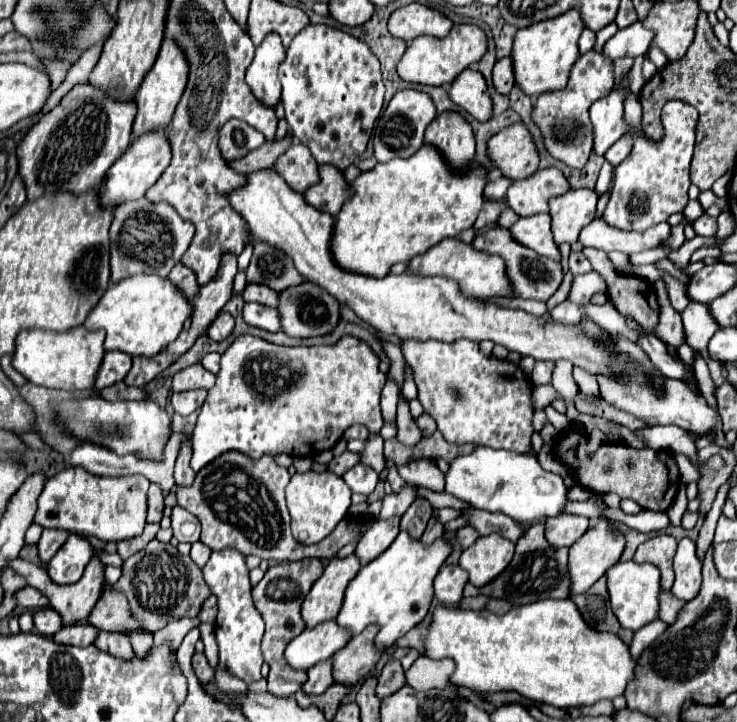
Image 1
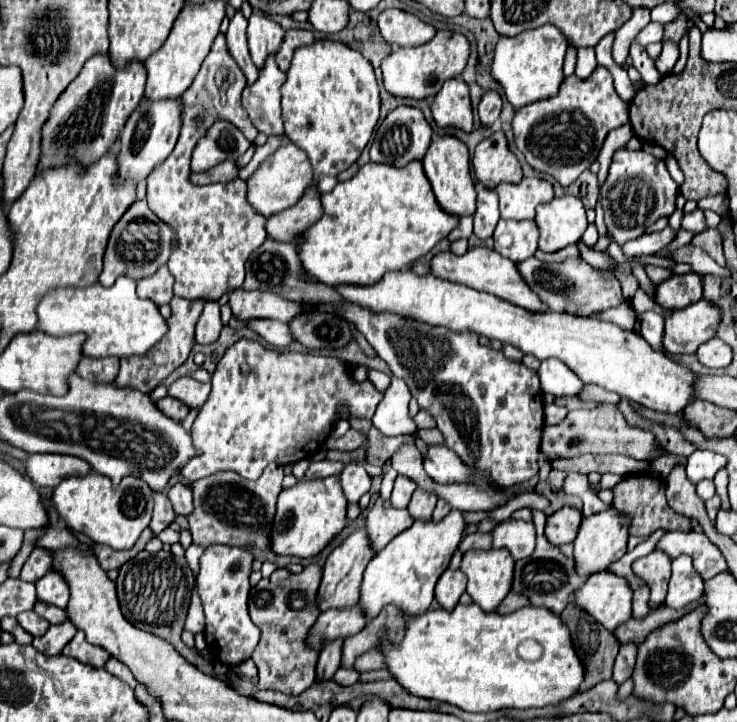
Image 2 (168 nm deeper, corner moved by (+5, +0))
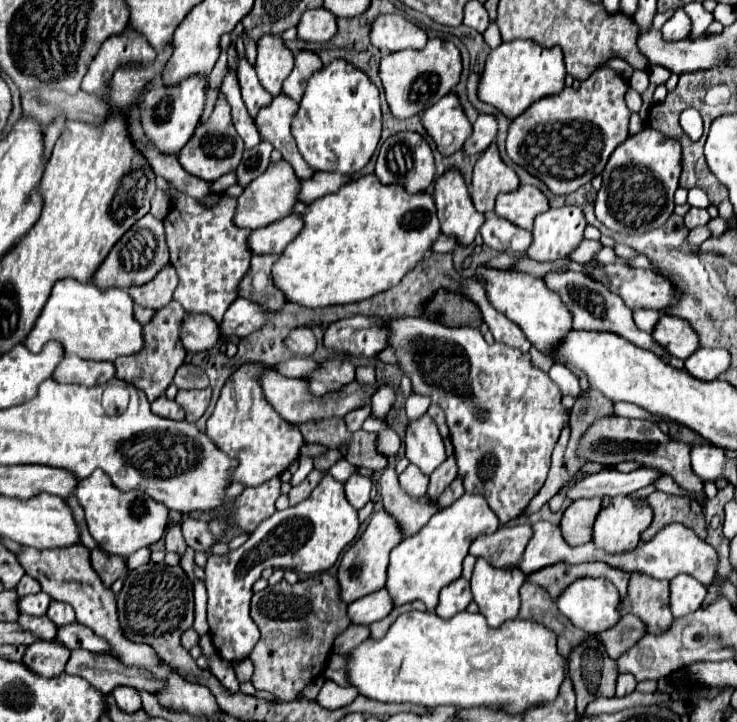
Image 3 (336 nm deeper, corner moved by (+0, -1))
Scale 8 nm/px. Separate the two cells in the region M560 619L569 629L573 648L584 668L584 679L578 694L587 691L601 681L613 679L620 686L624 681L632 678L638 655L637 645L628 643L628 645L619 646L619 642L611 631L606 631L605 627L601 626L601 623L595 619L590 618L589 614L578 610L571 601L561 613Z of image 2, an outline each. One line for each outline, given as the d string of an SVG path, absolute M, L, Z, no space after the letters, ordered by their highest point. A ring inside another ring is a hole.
M571 601L561 613L560 619L569 629L573 648L584 668L584 679L578 694L587 691L601 681L612 679L614 661L620 650L619 642L614 638L613 633L606 631L605 627L601 626L601 623L595 621L595 619L590 618L589 614L578 610Z
M628 643L628 645L620 646L619 654L614 661L612 670L612 679L618 686L627 681L627 679L632 678L637 655L637 645Z

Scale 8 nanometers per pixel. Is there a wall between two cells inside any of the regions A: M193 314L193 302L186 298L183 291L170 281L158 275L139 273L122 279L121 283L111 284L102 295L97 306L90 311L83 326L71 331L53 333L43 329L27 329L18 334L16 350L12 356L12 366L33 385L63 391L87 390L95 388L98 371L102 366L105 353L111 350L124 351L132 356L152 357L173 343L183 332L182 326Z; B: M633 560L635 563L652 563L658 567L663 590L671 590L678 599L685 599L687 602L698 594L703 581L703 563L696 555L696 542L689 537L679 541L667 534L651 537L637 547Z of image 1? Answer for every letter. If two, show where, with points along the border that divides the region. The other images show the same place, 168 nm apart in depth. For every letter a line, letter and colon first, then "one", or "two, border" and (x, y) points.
A: two, border (83, 326), (90, 330), (100, 328), (103, 330), (103, 347), (106, 351)
B: two, border (678, 541), (672, 558), (674, 579), (670, 587), (671, 589)

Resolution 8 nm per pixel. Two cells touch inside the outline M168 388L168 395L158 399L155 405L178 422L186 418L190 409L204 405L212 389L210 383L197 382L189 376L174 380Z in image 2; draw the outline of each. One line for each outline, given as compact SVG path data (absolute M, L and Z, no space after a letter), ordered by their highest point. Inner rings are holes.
M189 376L174 380L168 388L170 397L182 401L190 409L204 405L212 389L210 383L197 382Z
M166 395L162 399L158 399L155 405L162 411L167 417L171 417L175 421L181 422L189 414L190 408L185 406L185 403L174 399L169 395Z

